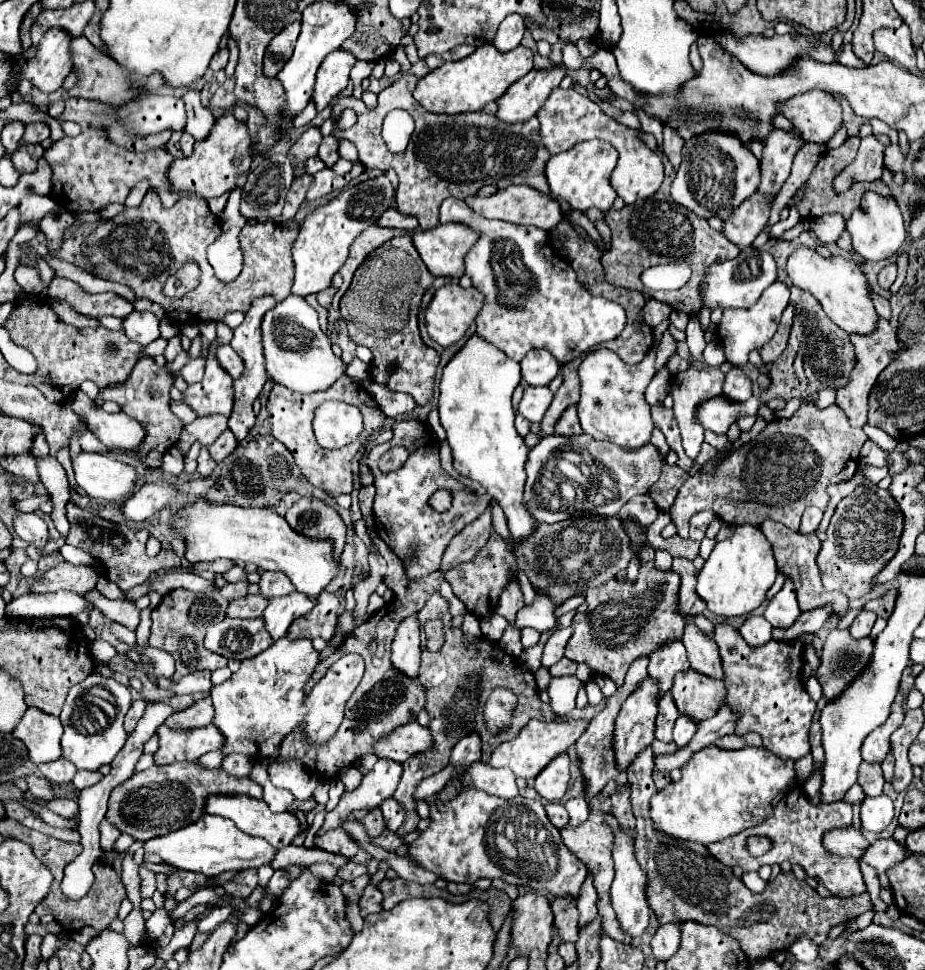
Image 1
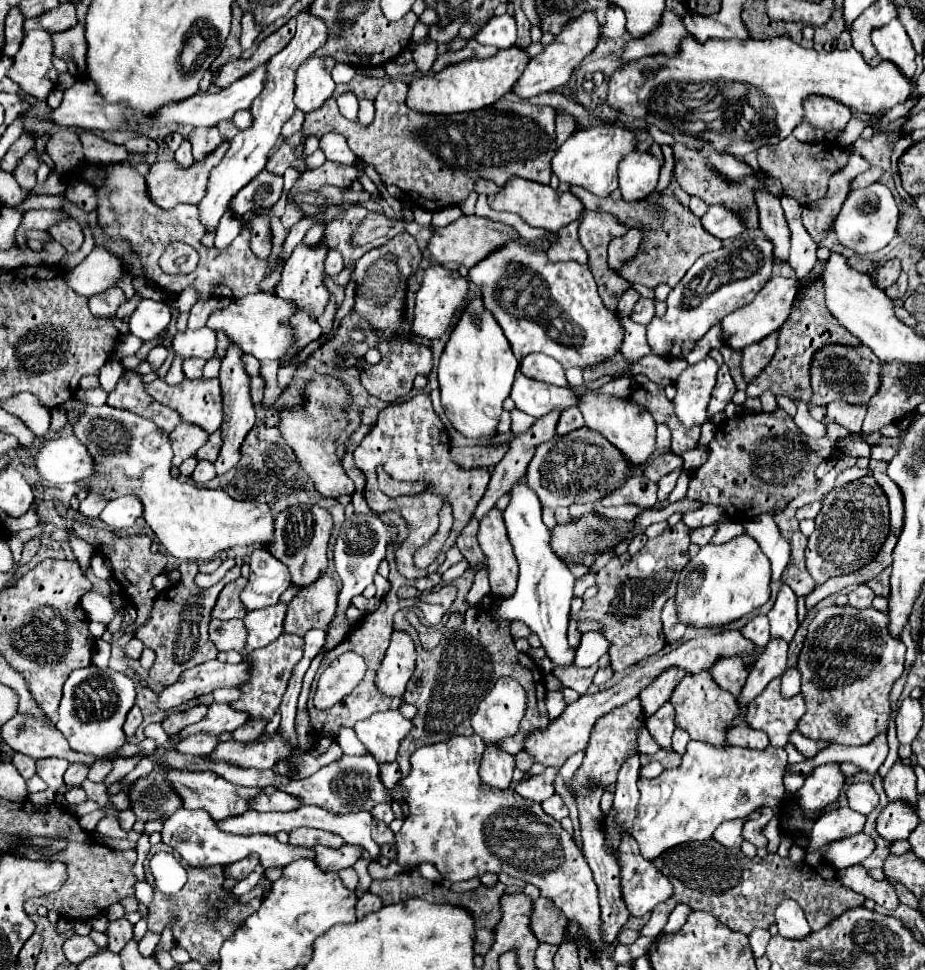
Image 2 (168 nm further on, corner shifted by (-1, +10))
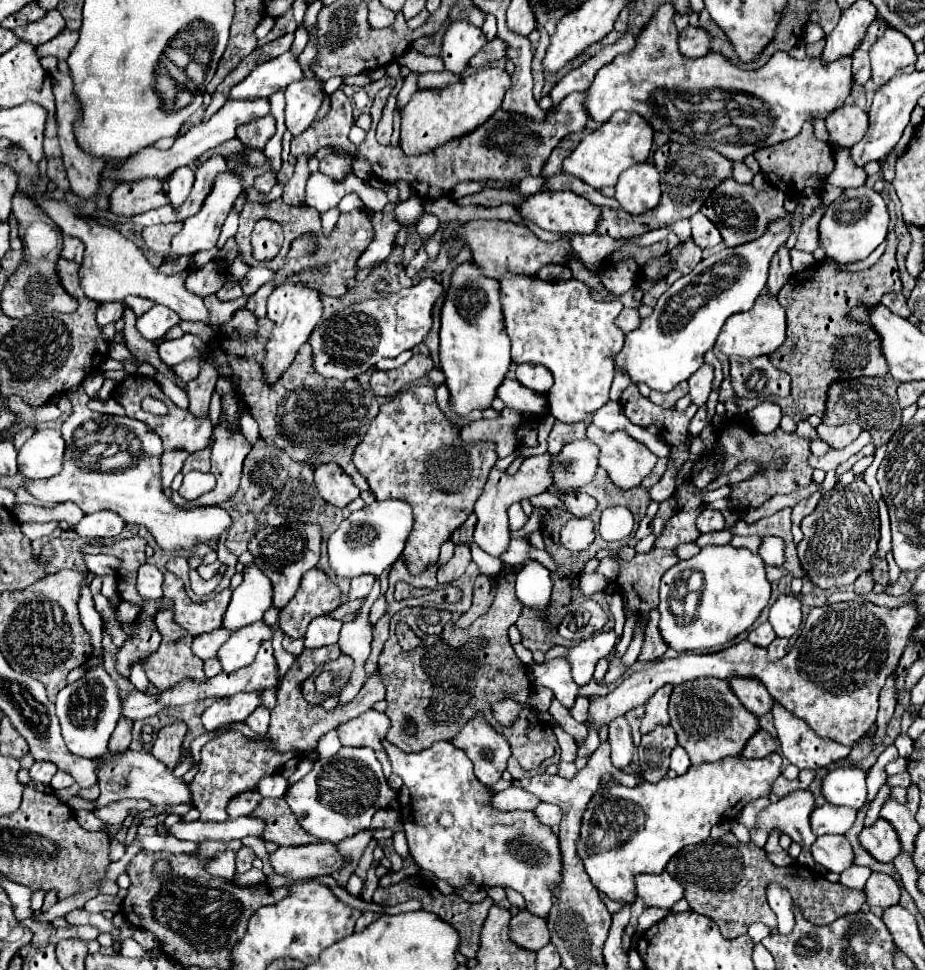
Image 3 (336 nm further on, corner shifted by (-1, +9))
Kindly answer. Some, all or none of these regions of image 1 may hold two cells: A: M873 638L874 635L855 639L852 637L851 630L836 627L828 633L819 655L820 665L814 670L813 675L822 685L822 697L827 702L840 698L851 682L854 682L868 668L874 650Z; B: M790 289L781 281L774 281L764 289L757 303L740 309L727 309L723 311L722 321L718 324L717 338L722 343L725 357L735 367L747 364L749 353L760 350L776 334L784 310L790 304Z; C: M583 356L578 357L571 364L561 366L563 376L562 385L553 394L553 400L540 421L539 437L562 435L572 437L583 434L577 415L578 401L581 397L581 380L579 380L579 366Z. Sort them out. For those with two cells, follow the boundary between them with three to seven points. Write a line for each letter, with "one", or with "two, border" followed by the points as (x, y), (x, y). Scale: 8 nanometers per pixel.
A: one
B: one
C: two, border (574, 405), (571, 404), (555, 423), (555, 434)

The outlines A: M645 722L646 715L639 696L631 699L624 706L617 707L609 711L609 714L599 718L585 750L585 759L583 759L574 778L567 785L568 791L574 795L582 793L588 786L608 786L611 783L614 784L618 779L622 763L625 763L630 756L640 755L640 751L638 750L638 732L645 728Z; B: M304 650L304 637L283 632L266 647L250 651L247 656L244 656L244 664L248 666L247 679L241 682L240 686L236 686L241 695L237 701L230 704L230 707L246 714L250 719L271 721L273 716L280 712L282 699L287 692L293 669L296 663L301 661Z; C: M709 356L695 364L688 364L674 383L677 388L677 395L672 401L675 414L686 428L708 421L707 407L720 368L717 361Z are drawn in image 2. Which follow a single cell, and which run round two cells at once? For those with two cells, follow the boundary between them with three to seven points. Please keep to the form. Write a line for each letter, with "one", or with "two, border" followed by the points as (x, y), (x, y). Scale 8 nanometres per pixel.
A: one
B: one
C: one

